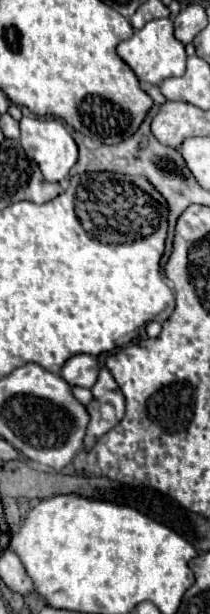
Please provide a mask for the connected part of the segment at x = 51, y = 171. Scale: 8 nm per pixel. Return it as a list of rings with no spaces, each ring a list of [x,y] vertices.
[[[31,114],[23,115],[21,118],[21,146],[23,146],[25,154],[39,164],[43,176],[49,182],[61,182],[63,178],[67,178],[69,170],[77,162],[77,144],[75,144],[75,140],[65,130],[63,121],[51,116],[42,118]]]

